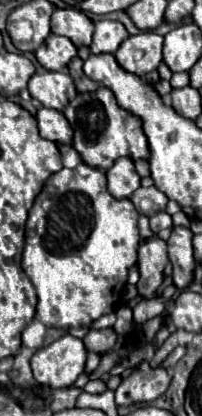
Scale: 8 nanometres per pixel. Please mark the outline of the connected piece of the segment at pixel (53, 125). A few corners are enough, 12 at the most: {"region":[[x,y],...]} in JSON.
{"region":[[40,107],[40,137],[72,143],[72,127],[60,111]]}

